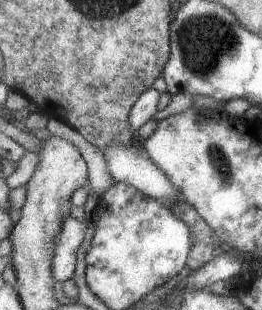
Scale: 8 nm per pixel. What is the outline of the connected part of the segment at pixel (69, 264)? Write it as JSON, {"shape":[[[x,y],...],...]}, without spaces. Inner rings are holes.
{"shape":[[[69,217],[63,235],[59,237],[59,251],[55,253],[54,269],[57,282],[64,283],[75,275],[79,263],[79,247],[87,233],[87,221]]]}

